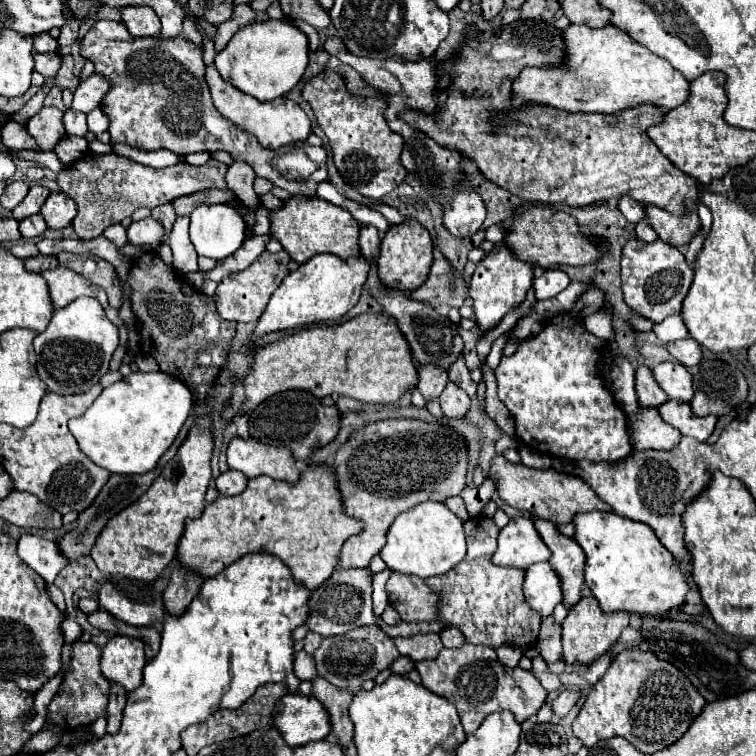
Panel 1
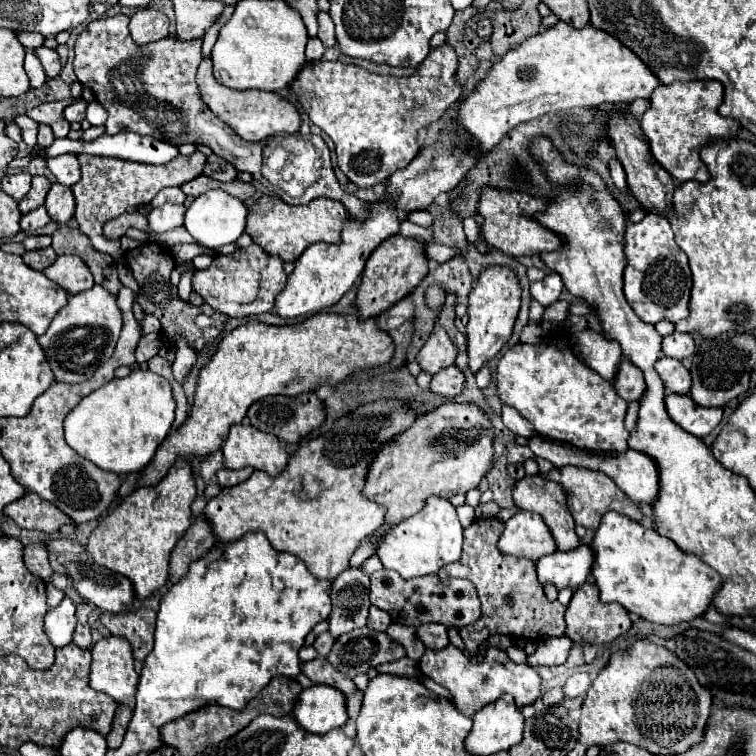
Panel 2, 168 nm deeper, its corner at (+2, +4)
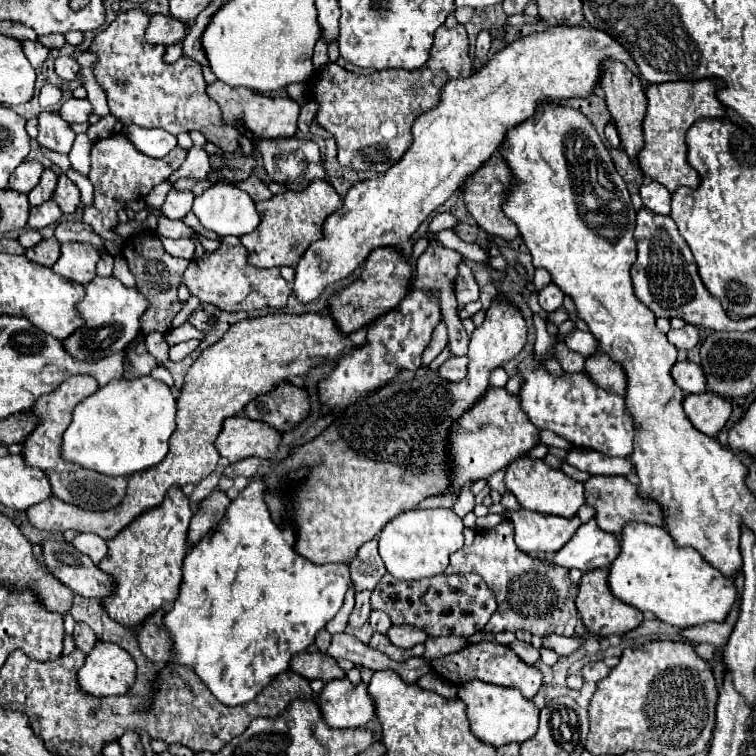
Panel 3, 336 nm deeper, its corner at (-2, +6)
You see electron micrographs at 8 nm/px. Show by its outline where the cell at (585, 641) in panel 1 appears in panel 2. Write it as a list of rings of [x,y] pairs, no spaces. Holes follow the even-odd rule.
[[[590,582],[582,584],[574,592],[574,596],[566,608],[564,620],[566,620],[566,636],[572,640],[572,644],[578,644],[578,646],[610,644],[616,636],[620,636],[622,632],[626,632],[632,626],[628,612],[622,610],[622,606],[618,606],[618,604],[602,604],[598,600],[598,588]]]

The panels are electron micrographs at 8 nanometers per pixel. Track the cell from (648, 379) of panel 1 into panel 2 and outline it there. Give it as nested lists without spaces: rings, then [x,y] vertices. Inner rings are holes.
[[[624,358],[622,366],[618,370],[618,382],[614,384],[614,390],[618,390],[618,394],[626,402],[640,400],[646,394],[646,382],[644,382],[642,370]]]

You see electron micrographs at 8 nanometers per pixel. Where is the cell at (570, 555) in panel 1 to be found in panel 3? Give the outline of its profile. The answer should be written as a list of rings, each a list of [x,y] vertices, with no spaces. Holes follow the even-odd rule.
[[[520,456],[514,460],[504,474],[506,488],[518,498],[518,504],[522,508],[534,510],[534,512],[550,512],[556,516],[572,518],[578,508],[584,504],[584,484],[578,480],[572,480],[562,470],[550,468],[542,458],[534,460],[530,456]]]

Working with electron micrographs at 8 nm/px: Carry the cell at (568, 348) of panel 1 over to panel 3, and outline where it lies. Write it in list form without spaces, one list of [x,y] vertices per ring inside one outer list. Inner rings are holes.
[[[528,356],[518,366],[518,372],[526,378],[526,384],[520,390],[522,408],[540,430],[548,428],[570,440],[570,444],[574,444],[576,448],[590,448],[606,456],[628,458],[632,454],[634,424],[630,420],[630,414],[626,412],[622,396],[598,388],[584,372],[564,374],[556,378],[538,362],[534,362],[532,356]]]

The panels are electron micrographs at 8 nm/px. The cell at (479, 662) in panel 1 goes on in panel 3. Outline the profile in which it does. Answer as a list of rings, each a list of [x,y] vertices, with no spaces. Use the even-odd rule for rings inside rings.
[[[478,642],[456,654],[436,658],[436,660],[432,660],[432,668],[436,674],[440,674],[442,678],[450,680],[456,686],[462,686],[470,680],[482,680],[482,682],[496,684],[496,686],[518,688],[522,692],[522,696],[526,696],[526,698],[534,698],[542,686],[542,672],[536,666],[522,662],[508,646],[502,646],[498,642]]]

